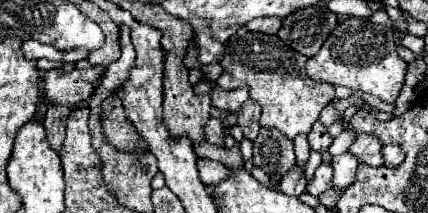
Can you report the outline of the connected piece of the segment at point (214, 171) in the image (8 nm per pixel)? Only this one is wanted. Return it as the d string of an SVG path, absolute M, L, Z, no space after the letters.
M198 158L196 164L199 177L205 185L216 184L230 173L230 170L219 161Z

